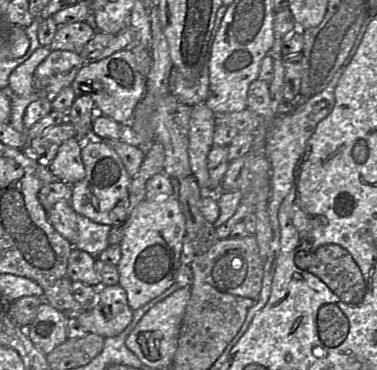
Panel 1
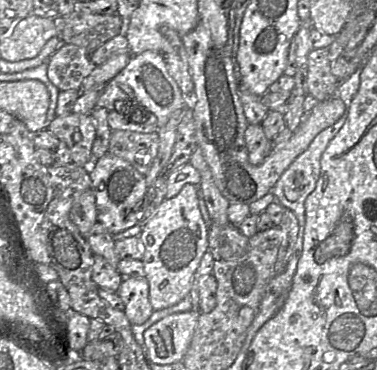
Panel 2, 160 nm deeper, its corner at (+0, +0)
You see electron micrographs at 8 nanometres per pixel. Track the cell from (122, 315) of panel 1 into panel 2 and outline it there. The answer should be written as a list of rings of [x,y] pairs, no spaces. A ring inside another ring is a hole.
[[[123,277],[116,293],[124,305],[124,313],[131,325],[140,325],[154,312],[149,300],[149,283],[146,277]]]

